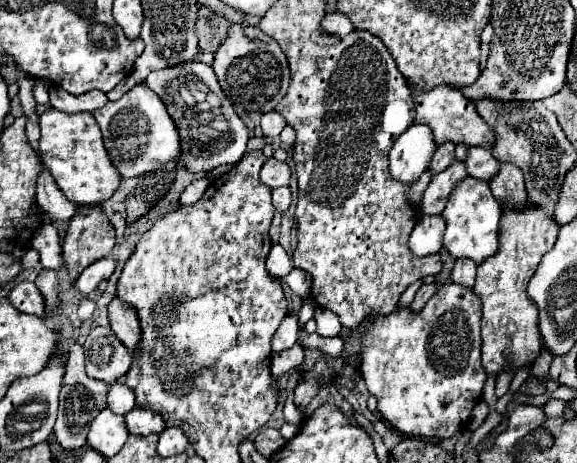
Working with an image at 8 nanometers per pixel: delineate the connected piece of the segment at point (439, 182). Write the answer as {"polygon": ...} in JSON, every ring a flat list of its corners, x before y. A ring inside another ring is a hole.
{"polygon":[[455,160,445,172,435,174,423,196,423,204,421,204,423,214,441,214,449,194,453,192,453,186,467,176,469,174,465,170,465,164,459,160]]}

